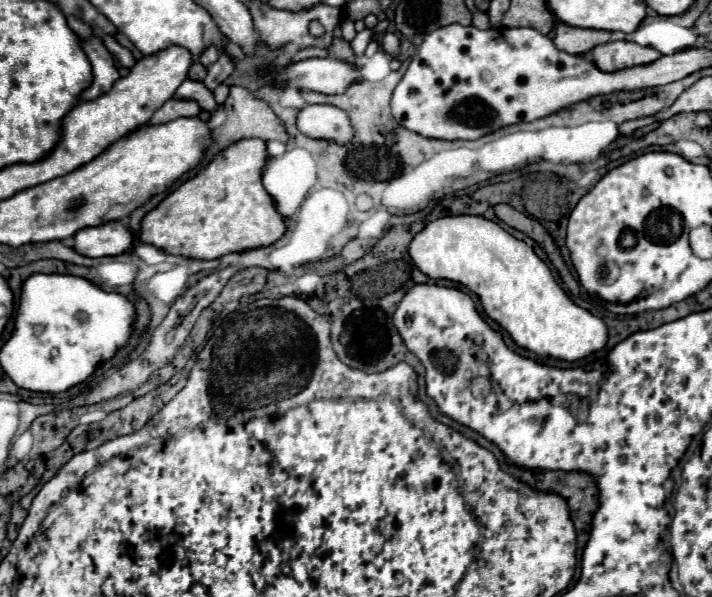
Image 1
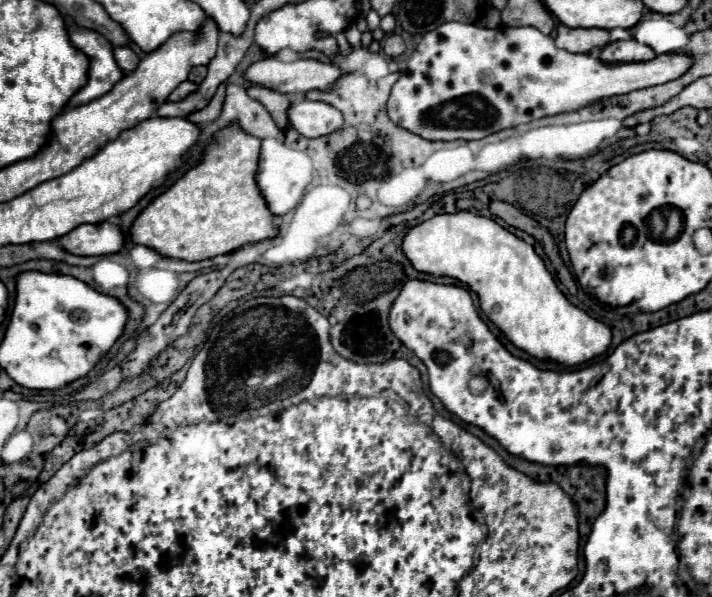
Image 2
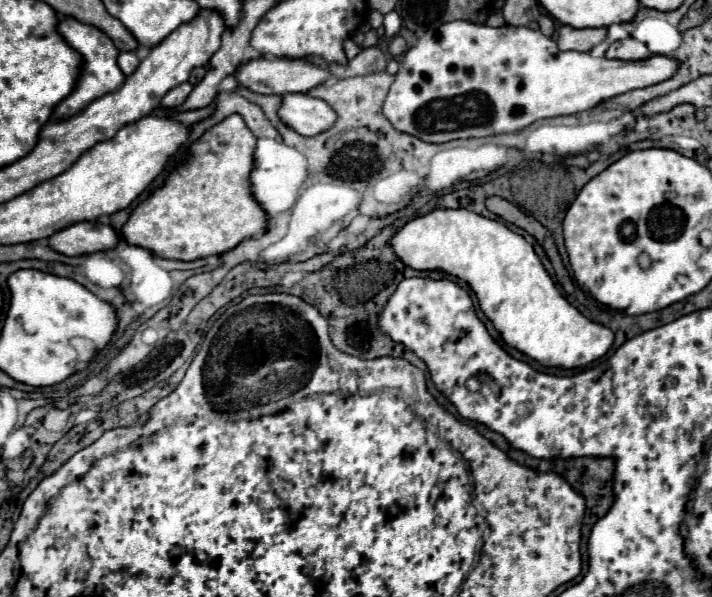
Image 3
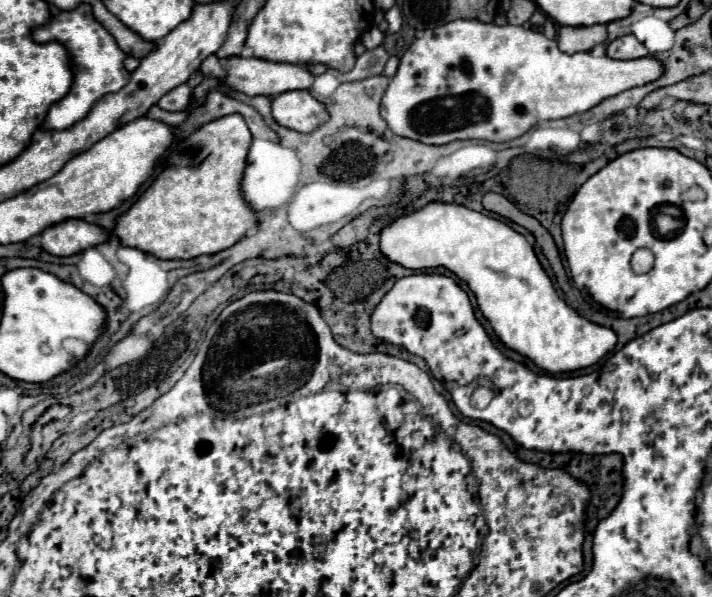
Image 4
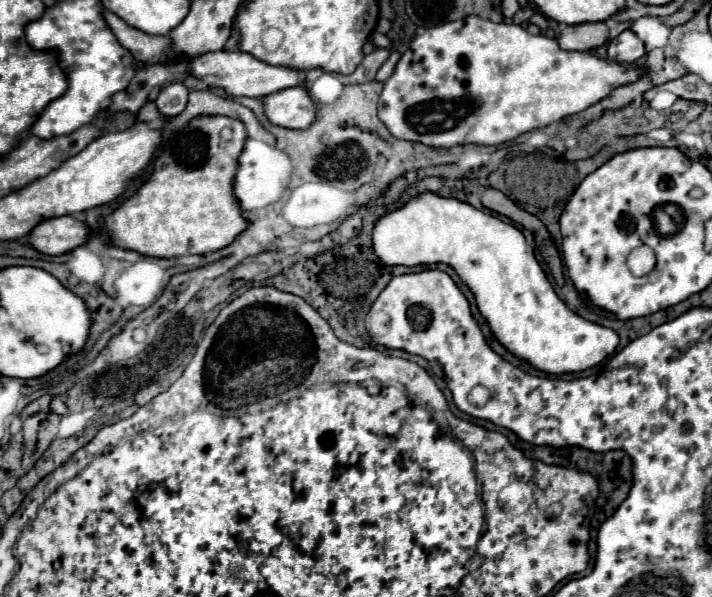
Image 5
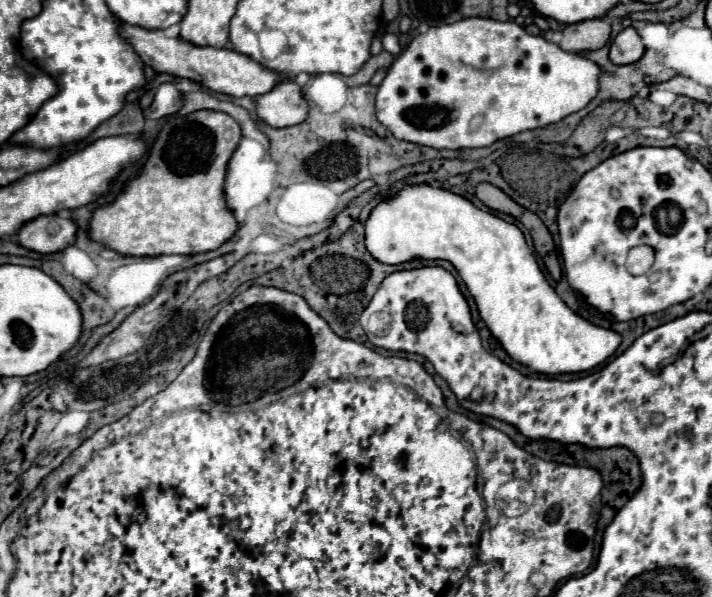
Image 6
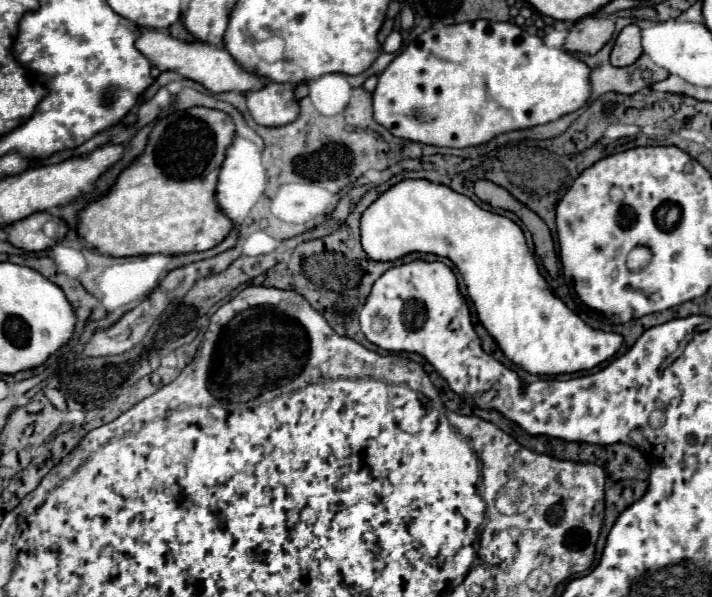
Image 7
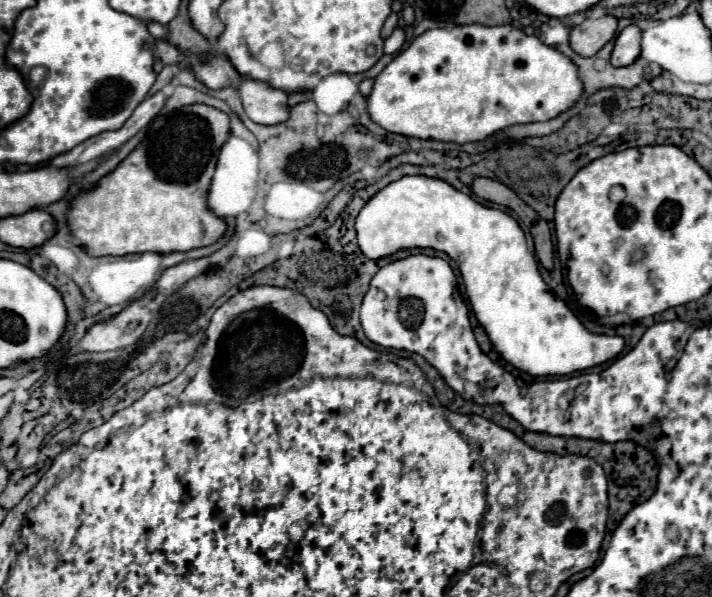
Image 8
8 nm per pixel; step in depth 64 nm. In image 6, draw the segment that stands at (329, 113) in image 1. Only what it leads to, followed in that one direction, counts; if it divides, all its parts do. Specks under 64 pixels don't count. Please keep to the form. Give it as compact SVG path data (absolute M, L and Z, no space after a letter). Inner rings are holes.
M294 80L276 84L270 92L252 98L258 120L272 128L294 126L306 120L308 104L302 96L300 86Z

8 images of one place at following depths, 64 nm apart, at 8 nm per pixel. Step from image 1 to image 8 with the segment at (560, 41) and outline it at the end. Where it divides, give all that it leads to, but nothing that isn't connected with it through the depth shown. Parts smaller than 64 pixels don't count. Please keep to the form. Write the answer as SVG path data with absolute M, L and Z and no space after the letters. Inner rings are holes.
M602 16L602 18L596 18L596 20L586 18L582 24L572 28L572 32L570 32L570 48L574 52L578 52L580 56L594 56L610 38L614 38L616 30L618 30L618 20L614 16Z

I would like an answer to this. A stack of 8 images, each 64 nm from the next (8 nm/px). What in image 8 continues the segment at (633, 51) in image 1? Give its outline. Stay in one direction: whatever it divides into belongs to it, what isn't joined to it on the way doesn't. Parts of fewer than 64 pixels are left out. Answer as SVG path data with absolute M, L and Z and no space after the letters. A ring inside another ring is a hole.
M626 26L614 44L612 64L614 66L630 66L640 56L640 28Z

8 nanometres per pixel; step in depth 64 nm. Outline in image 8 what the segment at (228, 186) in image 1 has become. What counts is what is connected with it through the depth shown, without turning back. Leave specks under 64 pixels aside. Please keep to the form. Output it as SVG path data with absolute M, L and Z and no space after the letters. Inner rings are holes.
M190 104L188 108L180 108L172 114L156 116L144 140L100 182L88 190L80 192L68 212L68 228L70 234L80 240L82 250L90 256L126 256L126 254L142 254L142 252L188 252L200 246L214 244L222 238L226 224L222 218L216 218L208 204L206 194L216 168L218 150L230 134L230 120L224 112L206 106L206 104Z

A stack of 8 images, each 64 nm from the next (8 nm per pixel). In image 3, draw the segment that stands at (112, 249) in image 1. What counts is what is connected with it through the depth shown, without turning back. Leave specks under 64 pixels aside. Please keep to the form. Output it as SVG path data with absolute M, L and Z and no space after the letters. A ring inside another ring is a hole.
M80 222L56 232L48 238L52 250L64 256L86 256L92 252L112 250L118 242L116 232L108 224L100 222Z

